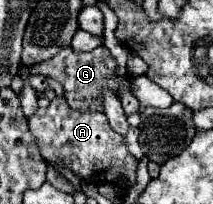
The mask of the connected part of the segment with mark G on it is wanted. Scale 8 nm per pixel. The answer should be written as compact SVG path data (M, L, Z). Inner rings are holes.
M100 45L100 47L96 47L94 51L88 51L88 53L74 53L72 49L66 47L56 57L30 67L30 73L32 75L48 75L48 77L60 81L62 87L64 87L64 97L66 97L68 105L76 107L80 111L90 111L90 109L102 111L102 89L112 87L114 91L118 91L116 61L104 45Z

